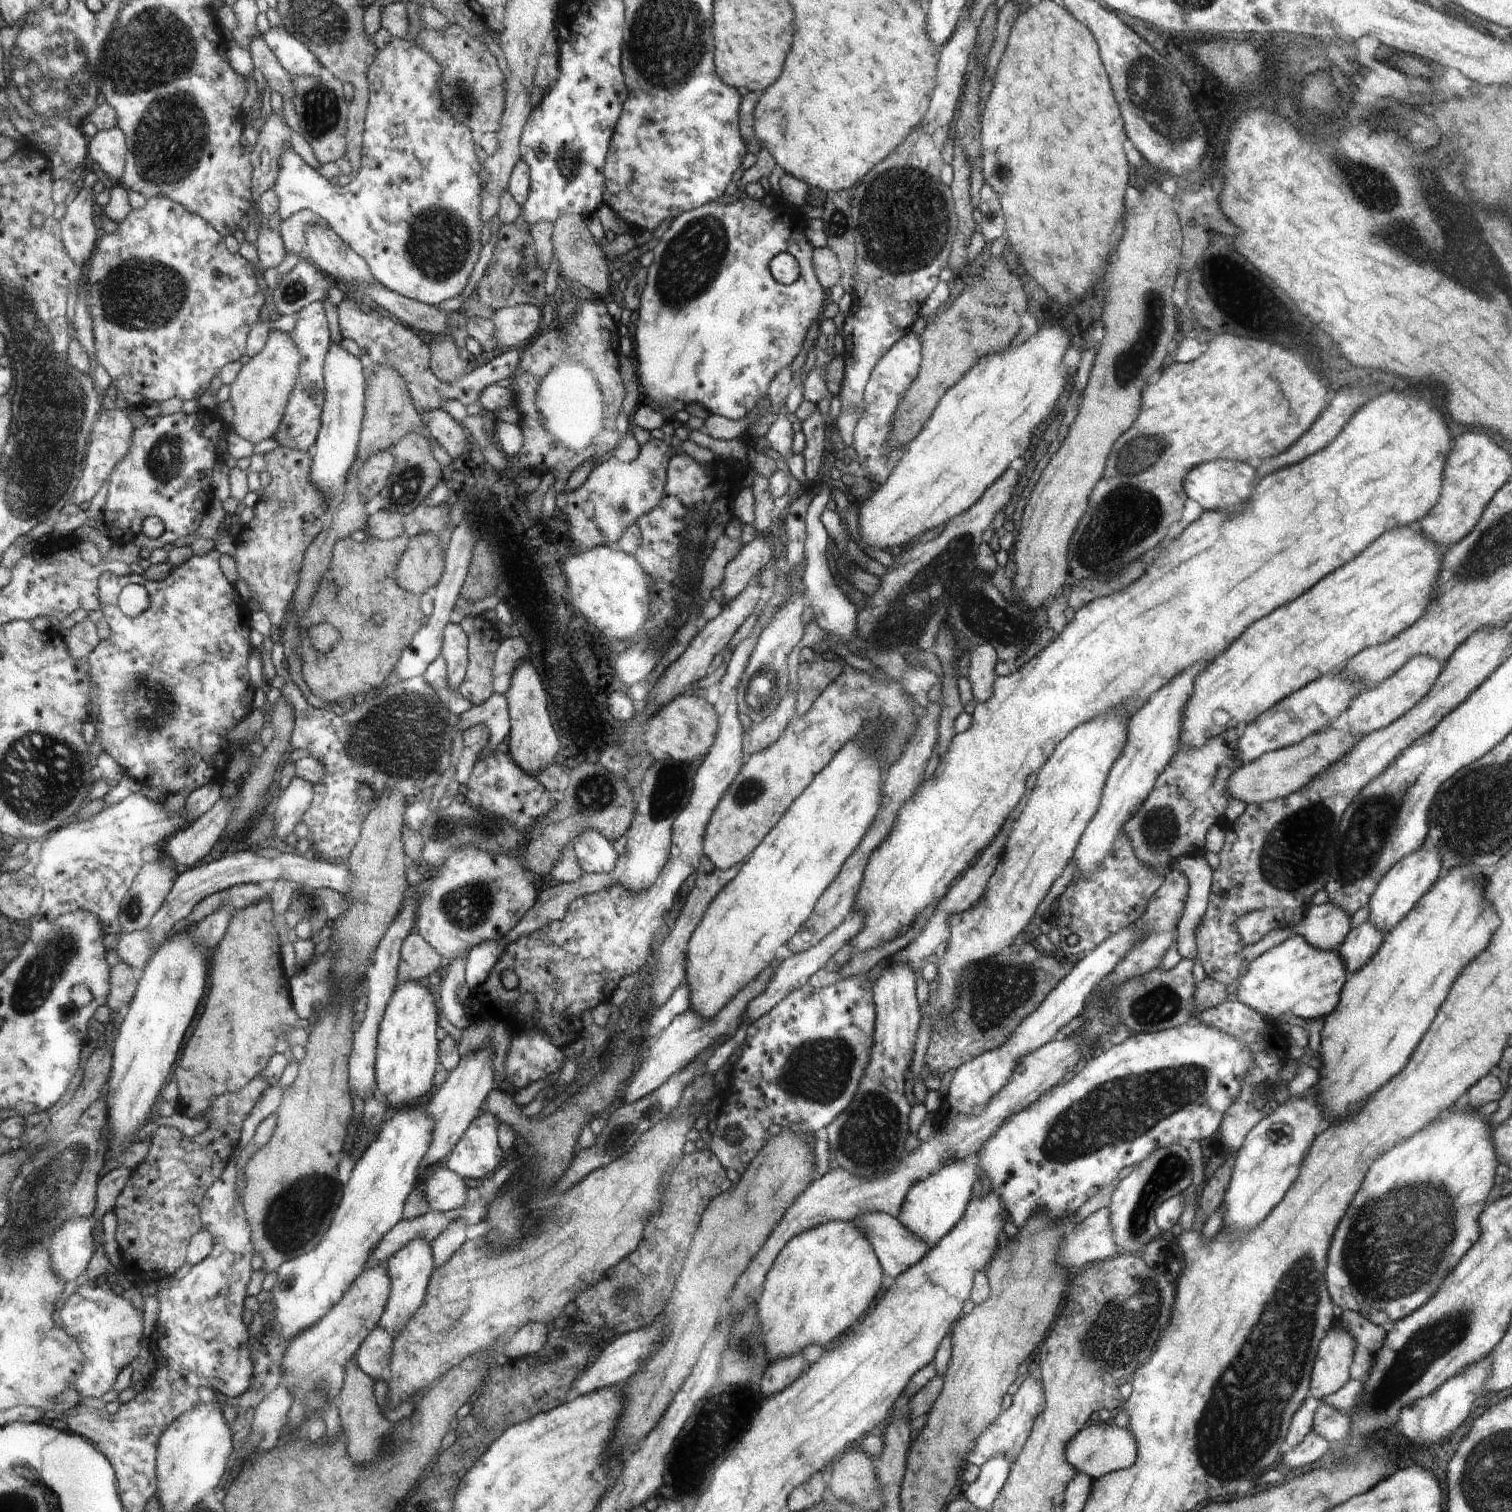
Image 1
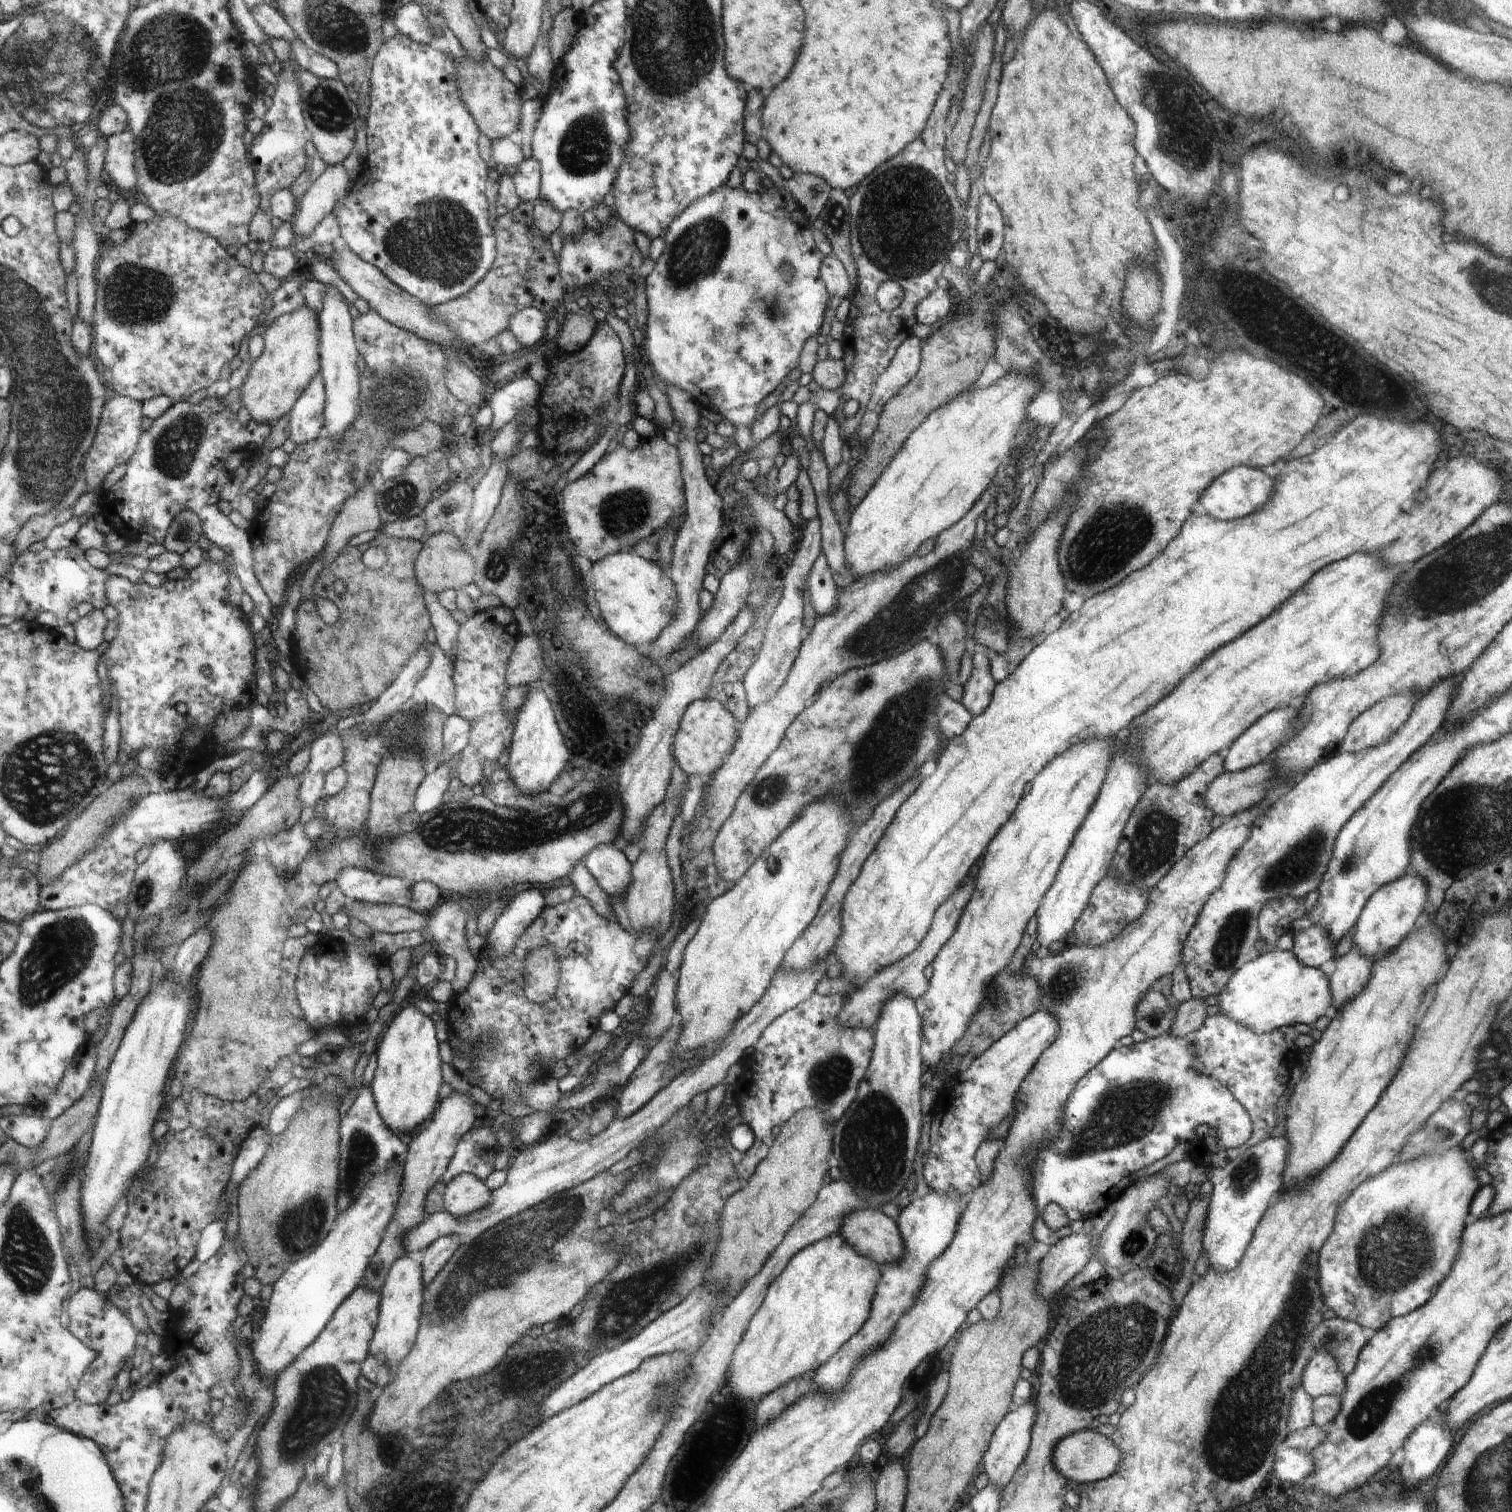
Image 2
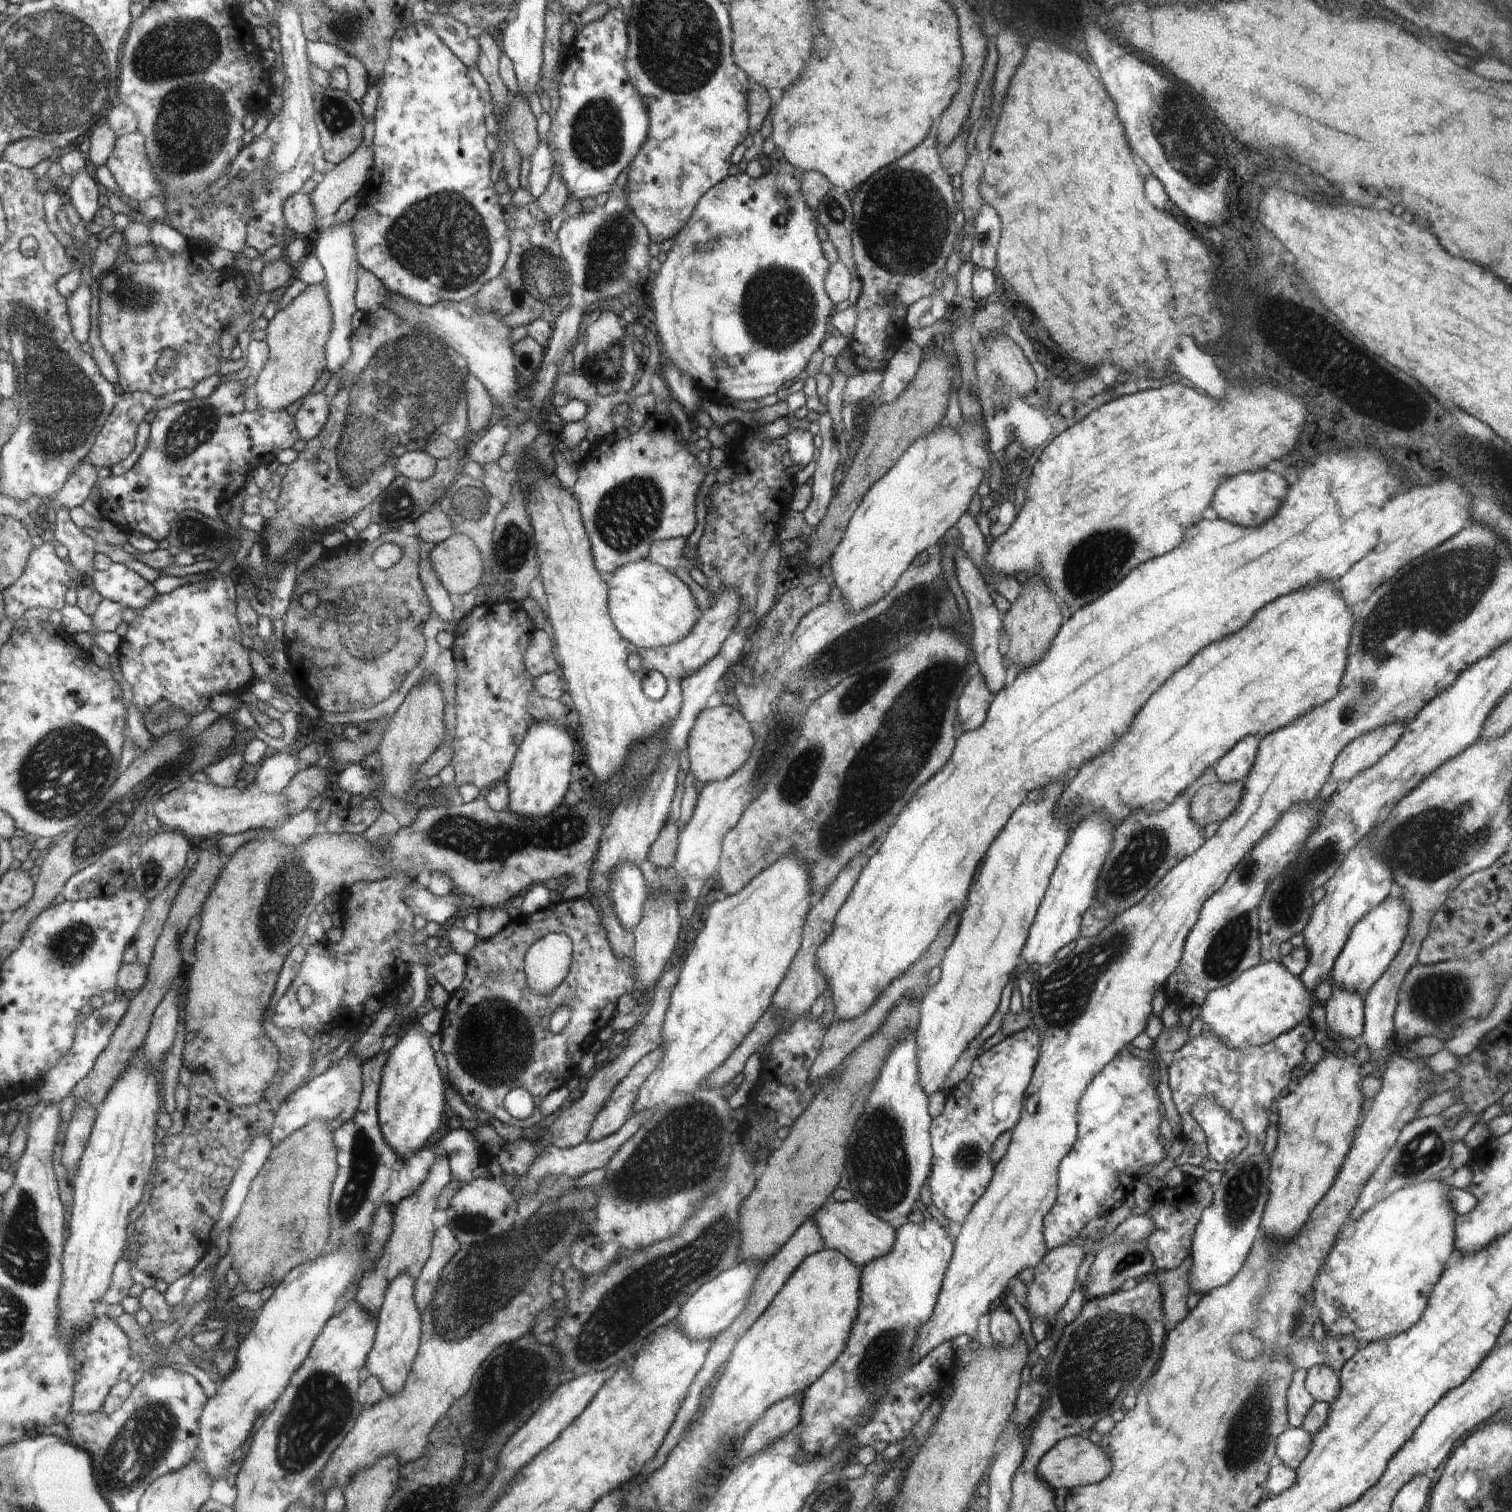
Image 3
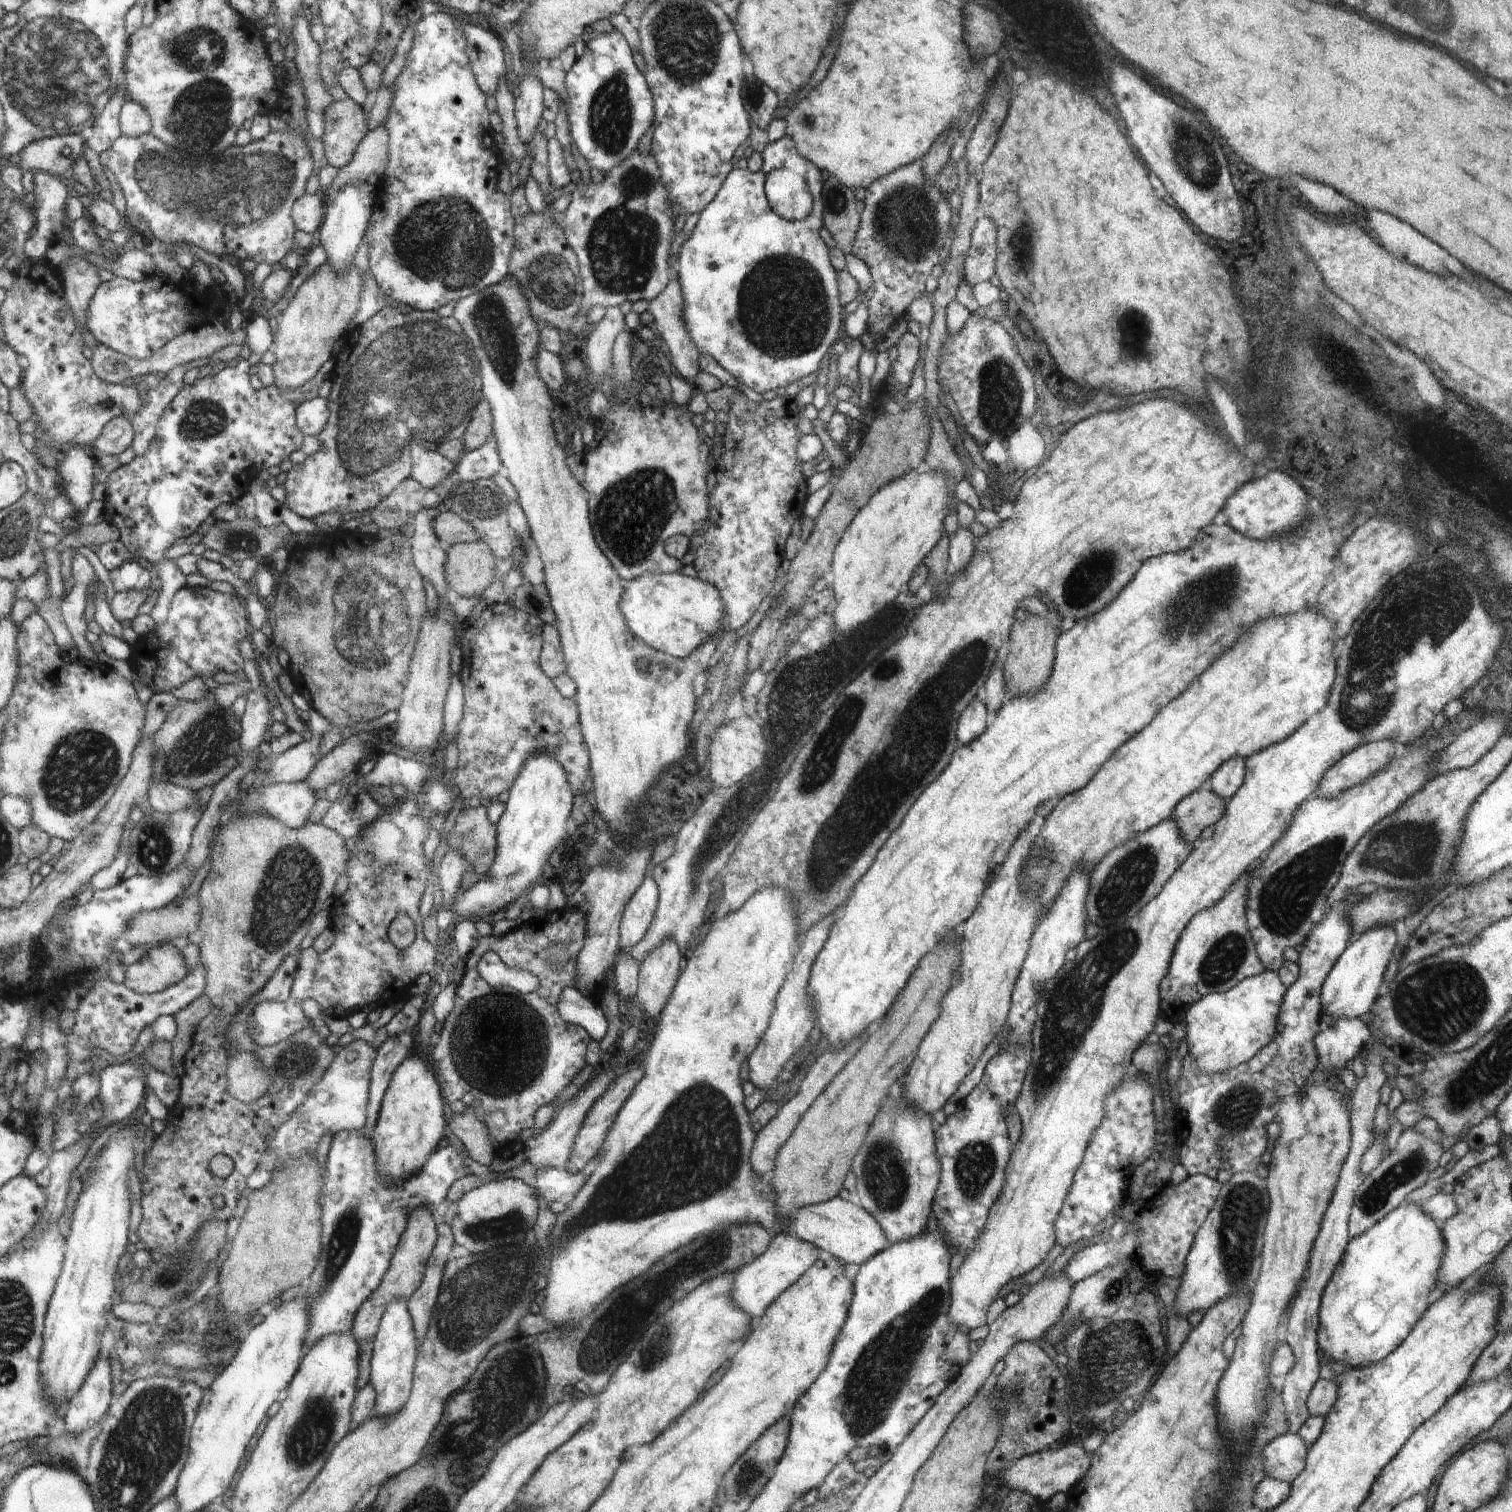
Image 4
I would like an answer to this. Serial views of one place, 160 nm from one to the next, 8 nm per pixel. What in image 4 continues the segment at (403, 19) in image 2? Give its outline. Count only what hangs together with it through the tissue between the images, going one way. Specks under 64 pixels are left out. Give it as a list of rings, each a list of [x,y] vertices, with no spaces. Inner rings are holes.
[[[468,24],[465,27],[468,38],[467,55],[476,74],[481,89],[490,96],[495,96],[500,79],[505,77],[504,42],[495,29],[476,27]]]

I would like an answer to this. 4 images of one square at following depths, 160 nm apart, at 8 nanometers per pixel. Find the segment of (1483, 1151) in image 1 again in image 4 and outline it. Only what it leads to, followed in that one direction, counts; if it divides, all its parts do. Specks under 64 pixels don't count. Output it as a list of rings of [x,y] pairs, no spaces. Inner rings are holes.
[[[1402,1202],[1400,1206],[1390,1211],[1385,1217],[1382,1217],[1374,1226],[1364,1231],[1359,1237],[1354,1237],[1349,1240],[1342,1260],[1336,1265],[1334,1274],[1326,1285],[1319,1308],[1317,1343],[1319,1344],[1320,1350],[1325,1354],[1325,1360],[1329,1359],[1330,1361],[1344,1363],[1347,1370],[1357,1369],[1381,1361],[1405,1341],[1412,1327],[1422,1318],[1424,1311],[1429,1307],[1430,1301],[1433,1298],[1435,1274],[1438,1272],[1439,1262],[1441,1261],[1444,1248],[1439,1226],[1439,1223],[1435,1223],[1431,1218],[1423,1214],[1418,1204],[1407,1205],[1405,1202]]]

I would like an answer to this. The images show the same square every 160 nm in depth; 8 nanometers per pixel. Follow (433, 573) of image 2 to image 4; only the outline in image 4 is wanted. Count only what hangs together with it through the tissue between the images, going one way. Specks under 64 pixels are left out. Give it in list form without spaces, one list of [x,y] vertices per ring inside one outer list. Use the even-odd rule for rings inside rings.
[[[482,540],[451,545],[445,562],[445,579],[461,597],[483,596],[496,574],[493,551]]]

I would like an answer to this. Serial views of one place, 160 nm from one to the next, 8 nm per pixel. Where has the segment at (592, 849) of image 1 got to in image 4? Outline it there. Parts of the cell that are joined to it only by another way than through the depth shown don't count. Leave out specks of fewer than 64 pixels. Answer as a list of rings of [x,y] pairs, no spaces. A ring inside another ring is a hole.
[[[647,877],[642,881],[634,898],[627,905],[621,924],[621,947],[630,951],[646,938],[650,924],[658,909],[660,890],[653,878]]]

